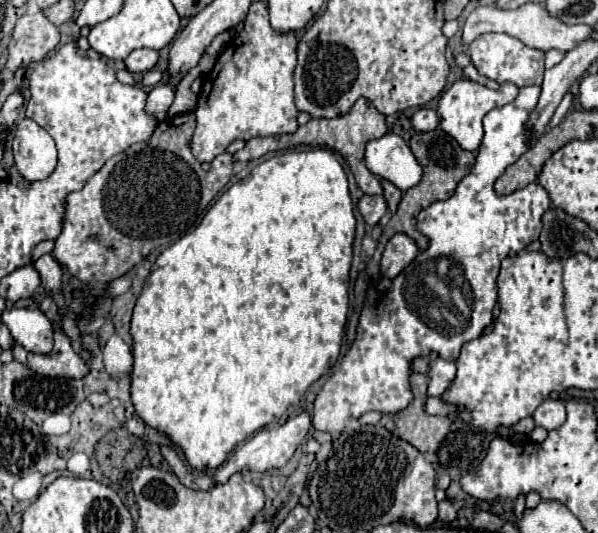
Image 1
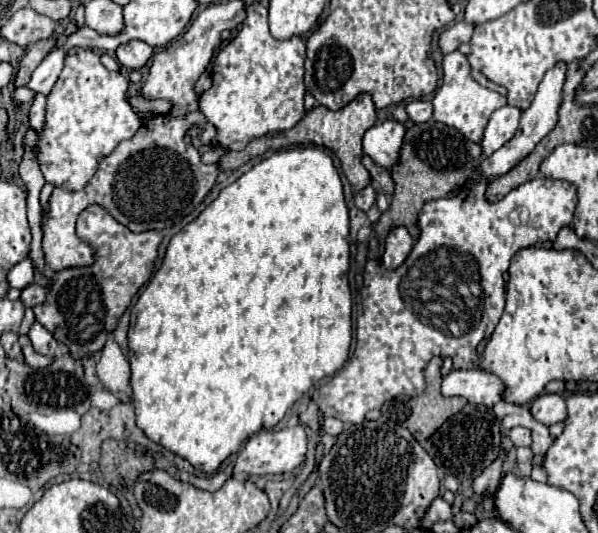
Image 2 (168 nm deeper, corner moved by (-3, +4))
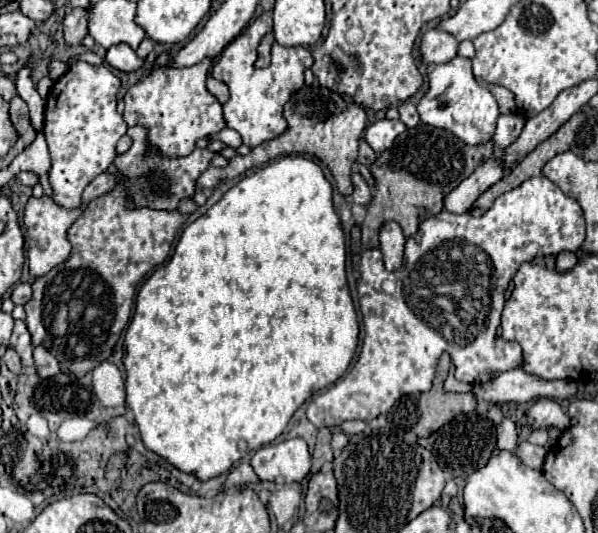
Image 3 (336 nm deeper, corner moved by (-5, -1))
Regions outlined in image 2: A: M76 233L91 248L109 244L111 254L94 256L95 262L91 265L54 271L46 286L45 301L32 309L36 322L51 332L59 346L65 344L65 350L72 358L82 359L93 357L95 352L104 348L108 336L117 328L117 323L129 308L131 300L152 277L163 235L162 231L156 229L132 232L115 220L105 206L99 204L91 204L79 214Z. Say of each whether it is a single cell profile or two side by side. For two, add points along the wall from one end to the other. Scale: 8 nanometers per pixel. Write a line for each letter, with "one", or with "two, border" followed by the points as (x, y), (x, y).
A: one

